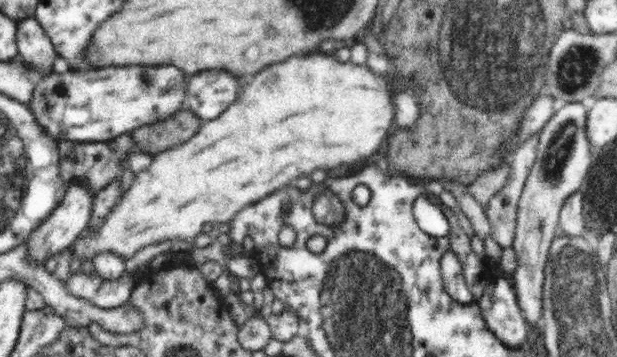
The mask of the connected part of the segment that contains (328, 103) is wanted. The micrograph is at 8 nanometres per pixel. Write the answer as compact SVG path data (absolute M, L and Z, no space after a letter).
M316 52L315 54L306 55L304 57L292 57L282 63L276 63L275 65L270 65L262 68L254 75L247 77L245 82L240 86L240 92L237 93L236 100L234 100L232 104L228 106L228 108L224 109L224 112L220 113L220 116L217 116L214 118L214 120L202 120L200 122L200 128L197 129L197 132L194 133L194 136L190 137L188 141L185 141L185 144L177 145L175 148L154 155L153 162L149 165L149 168L145 169L143 172L138 172L135 174L132 185L129 186L128 190L125 190L125 192L121 194L122 198L118 200L116 205L112 206L111 212L105 217L105 220L101 222L102 228L100 228L100 230L98 230L94 236L90 236L90 238L82 238L82 240L78 238L78 242L74 242L74 258L80 258L80 260L88 260L88 258L92 258L92 256L96 255L114 254L120 255L120 258L123 259L130 258L130 256L132 256L134 252L138 252L142 246L148 246L148 244L156 244L156 242L162 242L162 240L176 240L176 238L180 238L180 240L190 240L190 242L194 242L194 236L198 236L198 234L202 232L202 226L204 226L204 224L222 224L222 222L231 223L234 216L236 216L238 212L243 211L244 208L255 204L260 200L263 200L266 196L270 196L272 192L276 192L276 190L280 190L284 186L294 183L299 177L303 175L310 177L315 170L330 170L330 168L336 168L336 166L342 166L342 164L356 164L356 162L360 162L360 160L364 160L364 158L372 156L374 152L378 152L378 150L380 150L380 142L384 142L384 136L388 134L388 128L394 124L394 104L392 104L392 84L394 84L394 81L392 81L390 77L384 77L384 75L378 76L378 74L374 74L372 69L370 69L366 63L355 65L350 60L340 63L340 61L338 61L336 58L330 58L330 56L332 56L332 53L328 53L328 56L324 56L324 54Z

